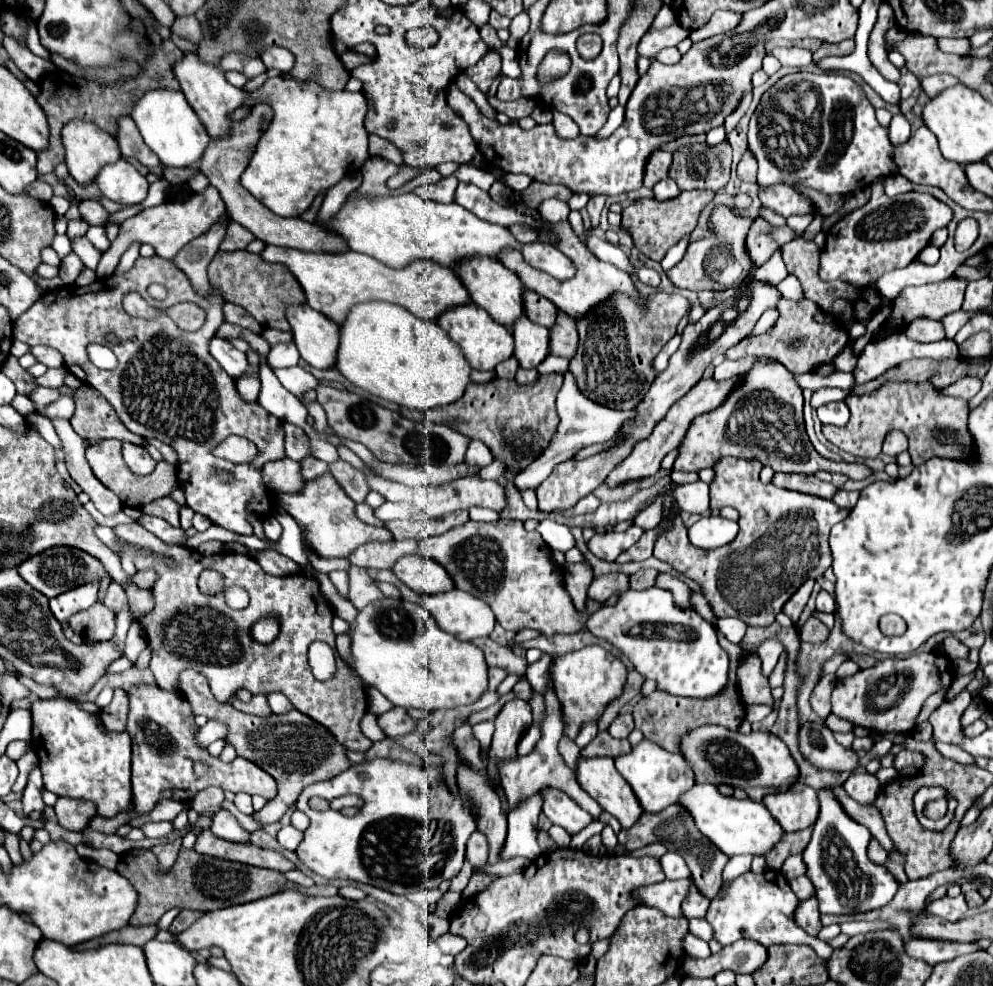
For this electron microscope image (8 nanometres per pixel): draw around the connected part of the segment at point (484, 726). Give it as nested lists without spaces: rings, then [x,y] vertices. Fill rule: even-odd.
[[[493,721],[479,722],[479,724],[473,726],[473,734],[481,742],[481,746],[483,746],[483,762],[487,762],[487,752],[489,751],[494,730]]]

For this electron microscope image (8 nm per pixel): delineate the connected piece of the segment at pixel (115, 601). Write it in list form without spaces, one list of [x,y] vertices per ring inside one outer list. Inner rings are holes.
[[[111,582],[111,584],[107,586],[107,590],[105,590],[105,598],[103,598],[103,604],[109,606],[109,608],[113,608],[115,612],[119,612],[119,610],[123,610],[123,608],[129,608],[129,602],[127,602],[127,594],[125,594],[125,590],[123,590],[119,584],[115,584],[115,582]]]

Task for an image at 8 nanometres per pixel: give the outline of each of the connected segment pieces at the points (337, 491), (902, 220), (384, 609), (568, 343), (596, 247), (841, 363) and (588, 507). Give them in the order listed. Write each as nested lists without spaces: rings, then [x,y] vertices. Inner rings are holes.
[[[329,472],[305,482],[305,486],[295,494],[279,494],[279,502],[305,530],[305,544],[309,546],[309,550],[313,550],[321,558],[347,558],[357,546],[365,542],[389,542],[393,538],[387,528],[369,526],[357,518],[355,502],[343,492],[343,488]]]
[[[879,180],[871,184],[871,190],[871,200],[863,208],[845,216],[827,232],[819,266],[819,278],[823,282],[845,280],[855,286],[867,286],[885,272],[911,264],[929,244],[931,234],[939,228],[945,228],[951,220],[951,208],[931,194],[907,192],[889,198],[885,196]]]
[[[381,598],[369,606],[357,610],[355,624],[349,630],[351,636],[351,668],[369,686],[377,688],[385,698],[401,708],[421,710],[449,710],[465,704],[473,704],[487,690],[487,662],[483,652],[465,640],[459,640],[439,630],[433,616],[425,606],[405,602],[403,598]]]
[[[557,310],[557,320],[549,328],[549,352],[563,358],[573,358],[577,350],[577,328],[575,318],[567,316],[563,310]]]
[[[585,230],[585,238],[587,238],[587,248],[589,248],[599,260],[611,262],[611,264],[619,266],[621,270],[631,270],[629,258],[627,258],[627,254],[625,254],[619,246],[597,238],[595,234],[591,234],[591,230]]]
[[[849,342],[845,347],[845,350],[835,358],[834,365],[837,370],[853,372],[853,370],[855,370],[855,364],[857,364],[857,358],[851,354],[851,342]]]
[[[589,494],[587,498],[583,498],[575,508],[573,508],[573,514],[587,514],[587,512],[595,512],[599,508],[599,498],[595,494]]]

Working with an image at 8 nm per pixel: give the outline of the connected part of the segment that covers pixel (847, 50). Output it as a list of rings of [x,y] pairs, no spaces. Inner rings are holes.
[[[853,40],[839,42],[839,44],[821,44],[821,48],[813,54],[813,58],[825,58],[825,56],[845,56],[851,54],[855,48]]]

